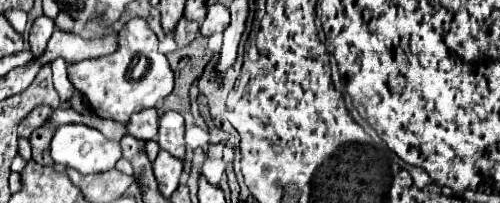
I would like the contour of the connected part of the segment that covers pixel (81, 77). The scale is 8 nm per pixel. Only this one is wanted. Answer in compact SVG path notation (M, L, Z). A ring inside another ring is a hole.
M142 17L130 19L120 29L120 49L106 57L84 59L80 63L68 63L68 79L86 97L94 115L128 123L130 115L154 107L160 99L168 97L174 87L174 73L168 59L158 49L158 37Z

